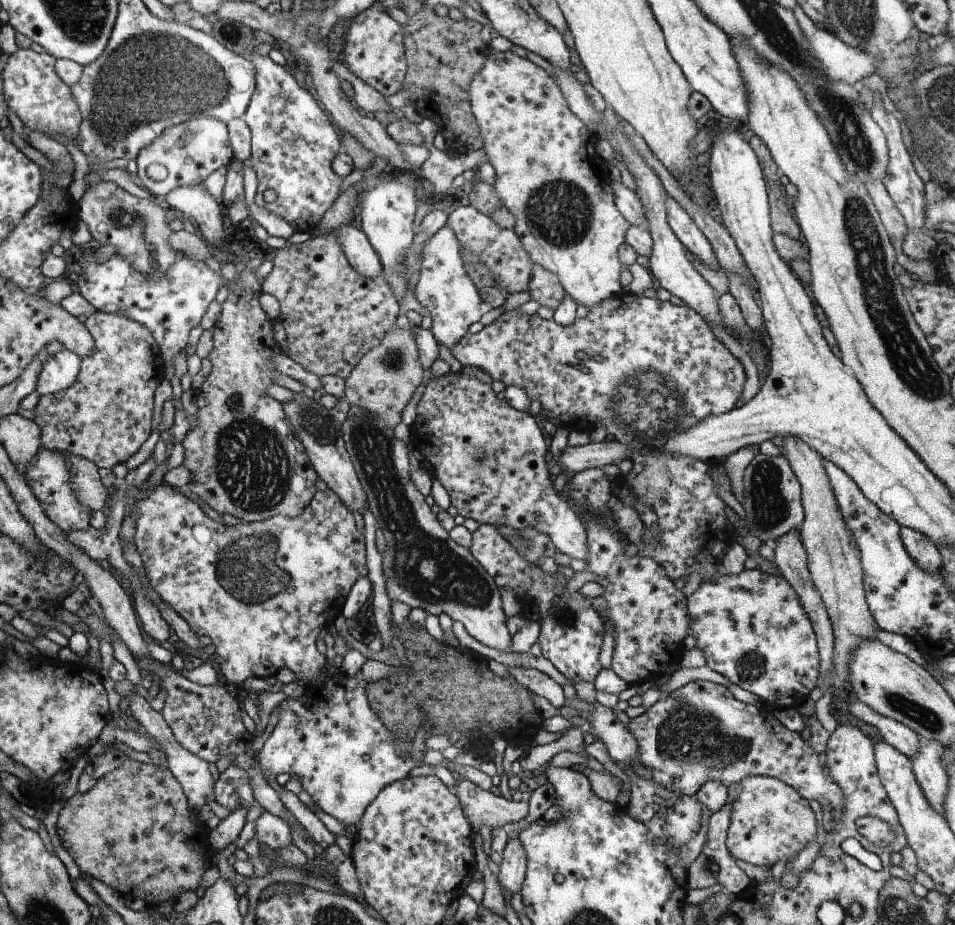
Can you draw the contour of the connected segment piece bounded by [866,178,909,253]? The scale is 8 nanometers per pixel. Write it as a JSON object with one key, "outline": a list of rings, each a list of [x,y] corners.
{"outline":[[[879,178],[867,182],[867,191],[879,212],[882,224],[887,230],[889,239],[892,240],[896,252],[902,252],[902,242],[908,234],[907,224],[902,213],[896,208],[894,201],[890,198],[884,183]]]}

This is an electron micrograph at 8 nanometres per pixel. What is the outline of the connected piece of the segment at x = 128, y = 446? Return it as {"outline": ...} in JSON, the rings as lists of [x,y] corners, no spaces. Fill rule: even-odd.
{"outline":[[[93,310],[88,315],[85,325],[88,327],[90,334],[96,339],[96,348],[88,357],[81,359],[80,374],[73,385],[70,385],[68,389],[61,390],[60,393],[42,395],[40,397],[38,404],[33,409],[33,421],[40,427],[41,444],[44,449],[60,452],[62,454],[78,455],[95,462],[98,468],[112,469],[113,466],[121,465],[130,458],[130,456],[112,456],[112,452],[114,452],[114,454],[134,454],[134,452],[138,452],[138,450],[140,450],[140,446],[142,446],[142,444],[146,442],[146,438],[150,436],[150,430],[152,430],[152,404],[154,404],[154,390],[158,388],[158,384],[160,384],[160,380],[162,380],[162,376],[164,376],[164,364],[162,364],[160,350],[158,350],[160,344],[156,344],[156,342],[154,342],[155,338],[153,337],[153,334],[139,322],[126,318],[121,314],[108,314],[102,311]],[[114,438],[122,438],[118,446],[124,446],[124,452],[116,452],[116,450],[114,450]]]}

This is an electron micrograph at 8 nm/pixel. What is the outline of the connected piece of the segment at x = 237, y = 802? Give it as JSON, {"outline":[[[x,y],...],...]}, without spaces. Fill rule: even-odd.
{"outline":[[[230,765],[220,773],[213,796],[220,806],[228,808],[231,813],[241,809],[254,809],[256,804],[249,774],[236,765]]]}

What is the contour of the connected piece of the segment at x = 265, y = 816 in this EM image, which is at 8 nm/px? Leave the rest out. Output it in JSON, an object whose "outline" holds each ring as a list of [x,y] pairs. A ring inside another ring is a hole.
{"outline":[[[262,808],[263,813],[259,817],[253,815],[256,823],[255,837],[262,846],[269,846],[276,850],[292,844],[290,828],[286,821],[274,816],[270,811]]]}

